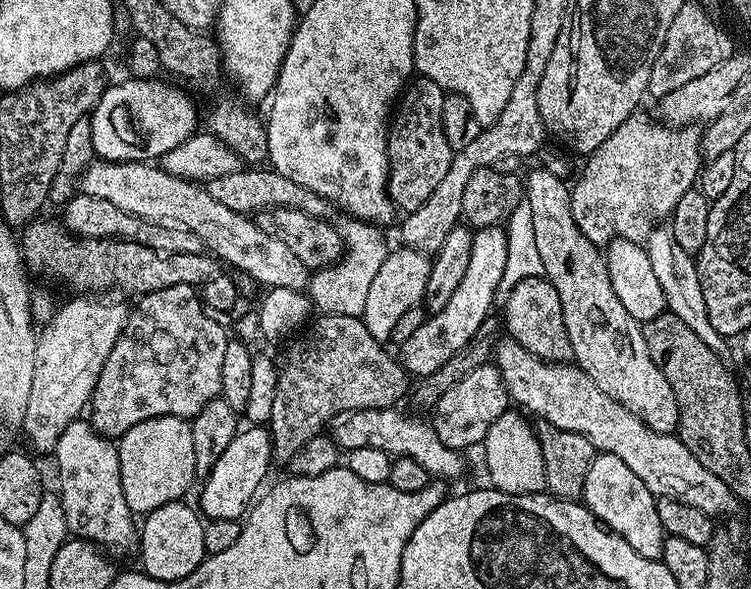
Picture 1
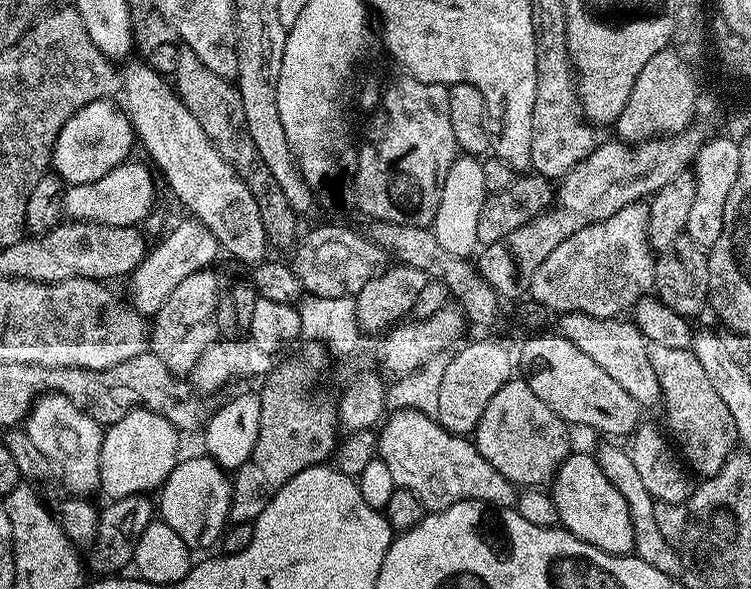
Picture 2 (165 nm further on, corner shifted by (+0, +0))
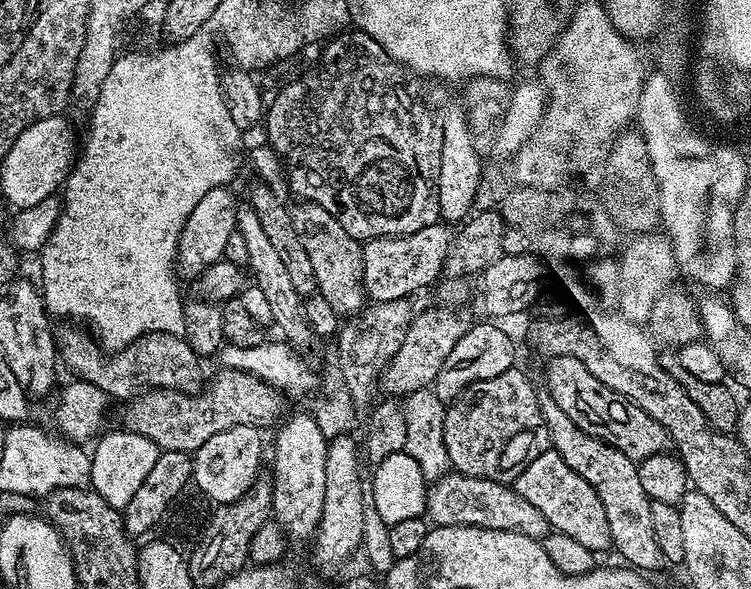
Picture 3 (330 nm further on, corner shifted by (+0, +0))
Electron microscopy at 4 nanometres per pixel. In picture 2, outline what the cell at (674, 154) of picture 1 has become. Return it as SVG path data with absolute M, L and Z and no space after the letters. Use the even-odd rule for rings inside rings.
M623 208L618 214L611 215L610 218L603 219L602 222L591 223L590 226L583 227L582 230L576 231L566 238L557 249L550 252L549 257L544 258L542 265L538 266L538 270L534 272L532 277L529 277L528 284L530 284L529 295L531 299L538 301L540 304L546 306L550 312L556 314L563 314L565 312L580 312L587 316L592 316L596 319L615 319L624 314L624 311L631 311L637 301L646 296L654 287L656 282L656 256L652 251L651 244L648 243L648 218L643 212L636 212L629 208Z

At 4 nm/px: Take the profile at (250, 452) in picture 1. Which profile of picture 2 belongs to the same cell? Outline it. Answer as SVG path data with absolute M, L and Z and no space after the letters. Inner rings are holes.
M199 455L192 458L186 456L177 461L158 494L161 521L177 532L191 550L202 550L219 543L229 523L229 508L232 501L232 482L229 473L210 456Z

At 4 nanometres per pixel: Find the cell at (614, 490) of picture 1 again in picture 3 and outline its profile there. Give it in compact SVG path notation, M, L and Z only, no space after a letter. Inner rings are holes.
M549 450L538 454L538 458L534 458L534 462L530 462L530 466L522 470L522 474L518 474L514 487L522 498L526 498L526 502L531 502L542 513L549 529L570 534L574 542L597 554L603 554L612 548L606 510L603 509L598 494L594 494L594 486L590 486L590 482L586 482L582 474L574 474L574 470L566 466L566 462L557 452Z

